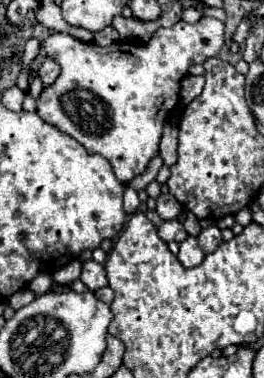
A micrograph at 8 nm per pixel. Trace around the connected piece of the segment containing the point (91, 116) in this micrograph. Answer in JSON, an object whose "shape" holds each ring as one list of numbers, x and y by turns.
{"shape":[[202,18,202,20,200,20,200,22,196,22,196,24,176,22,172,28,160,28,160,30,158,30,158,32,156,32,150,40,148,40,148,44,128,44,128,42,116,42,116,44,112,44,112,46,102,48,102,46,98,46,98,44,90,44,90,42,76,40,76,38,74,38,74,36,70,36,70,34,52,34,52,36,44,42,44,48,46,48,48,56,50,56,50,58,54,58,54,60,60,64,62,72,60,72,60,76,56,78,56,82,54,82,54,84,50,84,50,86,46,86,46,88,42,90,42,94,36,98,36,112,40,114,40,118,42,118,42,120,46,120,48,124,52,124,52,126,60,128,62,132,70,134,74,140,78,140,78,142,80,142,80,144,82,144,88,152,92,152,92,154,102,154,102,156,104,156,104,158,112,164,112,170,114,170,116,178,118,178,120,182,128,184,134,176,142,174,142,172,144,172,144,168,148,166,150,158,154,158,154,156,158,154,158,144,160,144,160,136,162,136,162,124,164,124,164,120,166,120,166,116,168,116,168,110,172,110,172,108,178,104,180,80,188,74,188,66,190,66,190,64,202,64,206,58,216,56,216,54,220,52,222,44,224,44,224,24,222,24,220,20,216,20,216,18]]}

